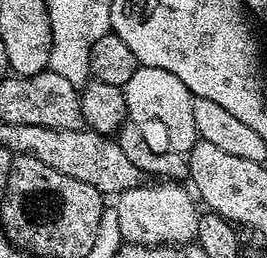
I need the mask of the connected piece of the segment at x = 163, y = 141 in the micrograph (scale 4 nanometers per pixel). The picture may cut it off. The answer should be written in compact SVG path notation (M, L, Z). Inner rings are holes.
M139 66L123 89L127 118L139 128L154 153L189 154L191 147L200 139L193 118L194 96L176 75L163 68Z

